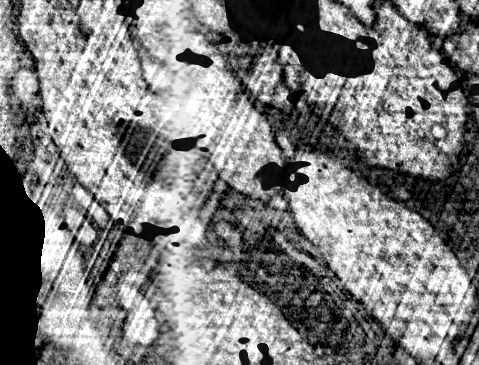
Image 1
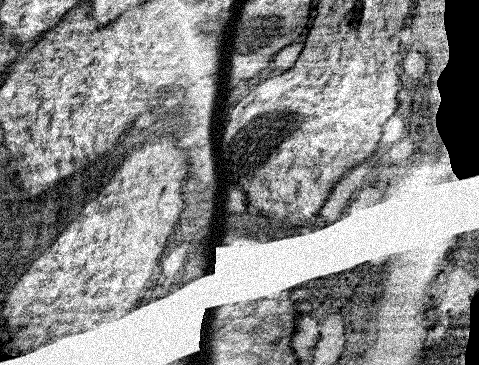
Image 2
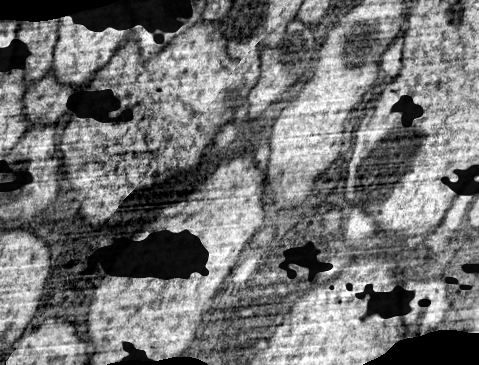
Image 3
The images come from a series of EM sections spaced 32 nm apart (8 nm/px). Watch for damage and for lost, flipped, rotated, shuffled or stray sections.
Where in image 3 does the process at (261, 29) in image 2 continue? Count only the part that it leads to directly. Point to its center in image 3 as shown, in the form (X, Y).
(306, 139)

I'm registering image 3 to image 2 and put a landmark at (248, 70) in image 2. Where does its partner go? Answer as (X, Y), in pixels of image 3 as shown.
(361, 81)

